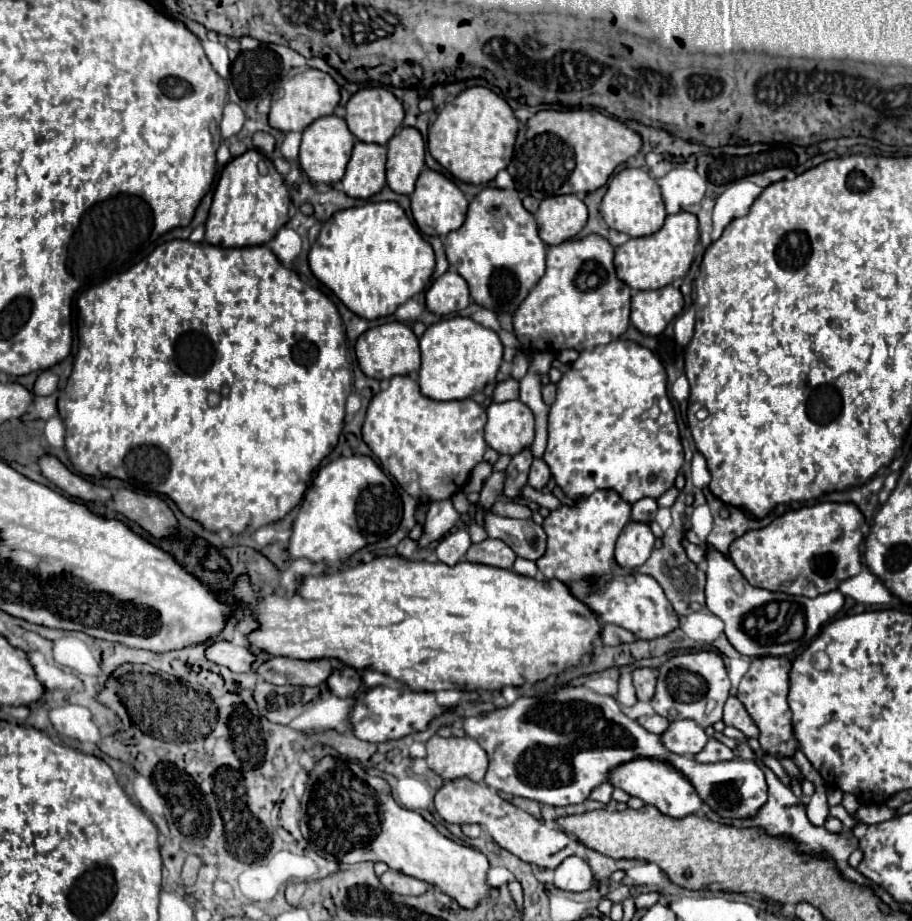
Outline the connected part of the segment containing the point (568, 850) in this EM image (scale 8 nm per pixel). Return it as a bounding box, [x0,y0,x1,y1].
[435,779,579,869]

